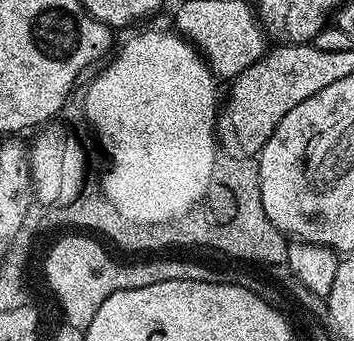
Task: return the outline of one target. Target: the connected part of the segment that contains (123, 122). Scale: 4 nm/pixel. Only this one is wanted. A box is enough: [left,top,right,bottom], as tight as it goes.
[85,30,219,222]

